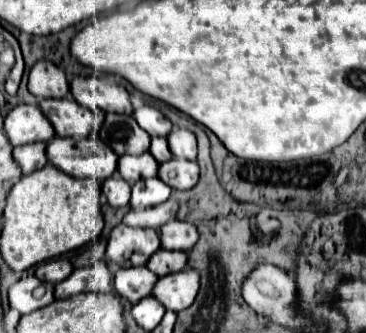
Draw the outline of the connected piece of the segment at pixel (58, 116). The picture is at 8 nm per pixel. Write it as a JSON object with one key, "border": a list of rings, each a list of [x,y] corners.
{"border":[[[44,99],[40,103],[44,115],[48,115],[50,123],[56,129],[58,137],[74,137],[84,139],[92,131],[98,131],[104,123],[102,115],[94,115],[86,107],[78,105],[76,99]]]}

